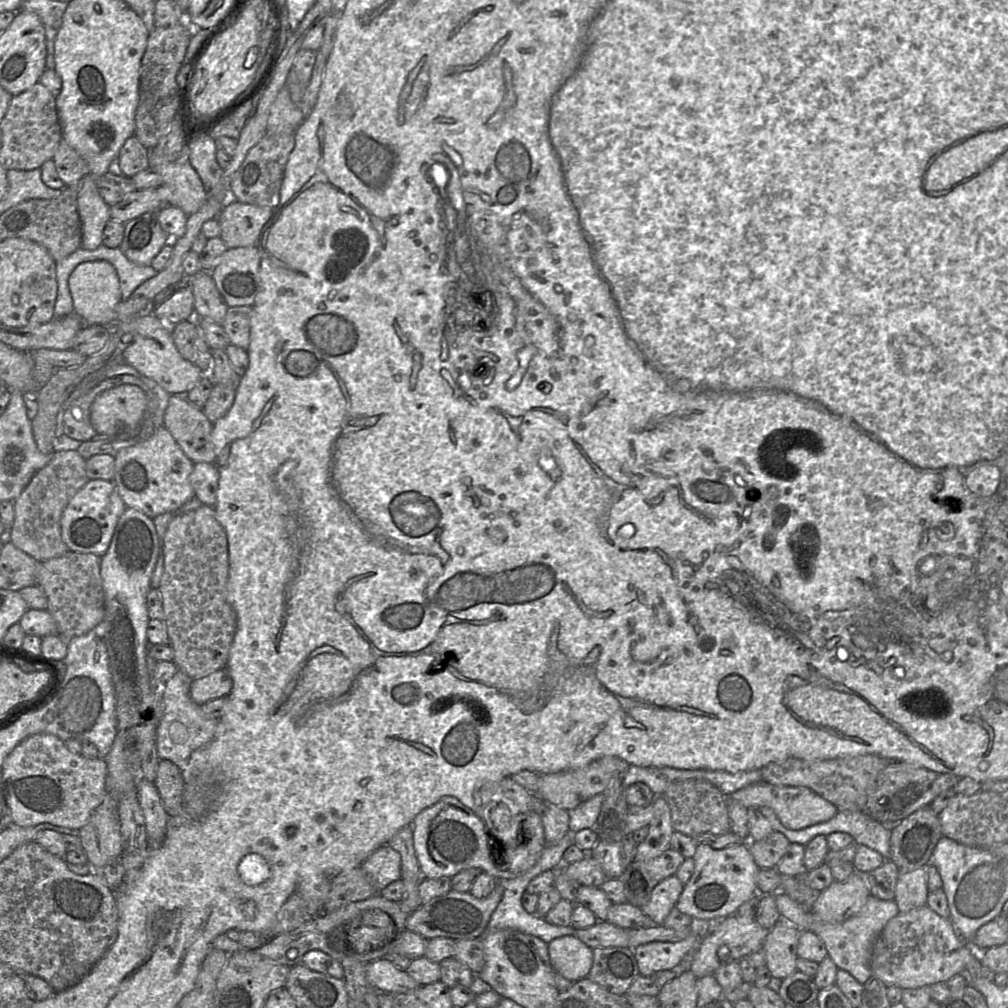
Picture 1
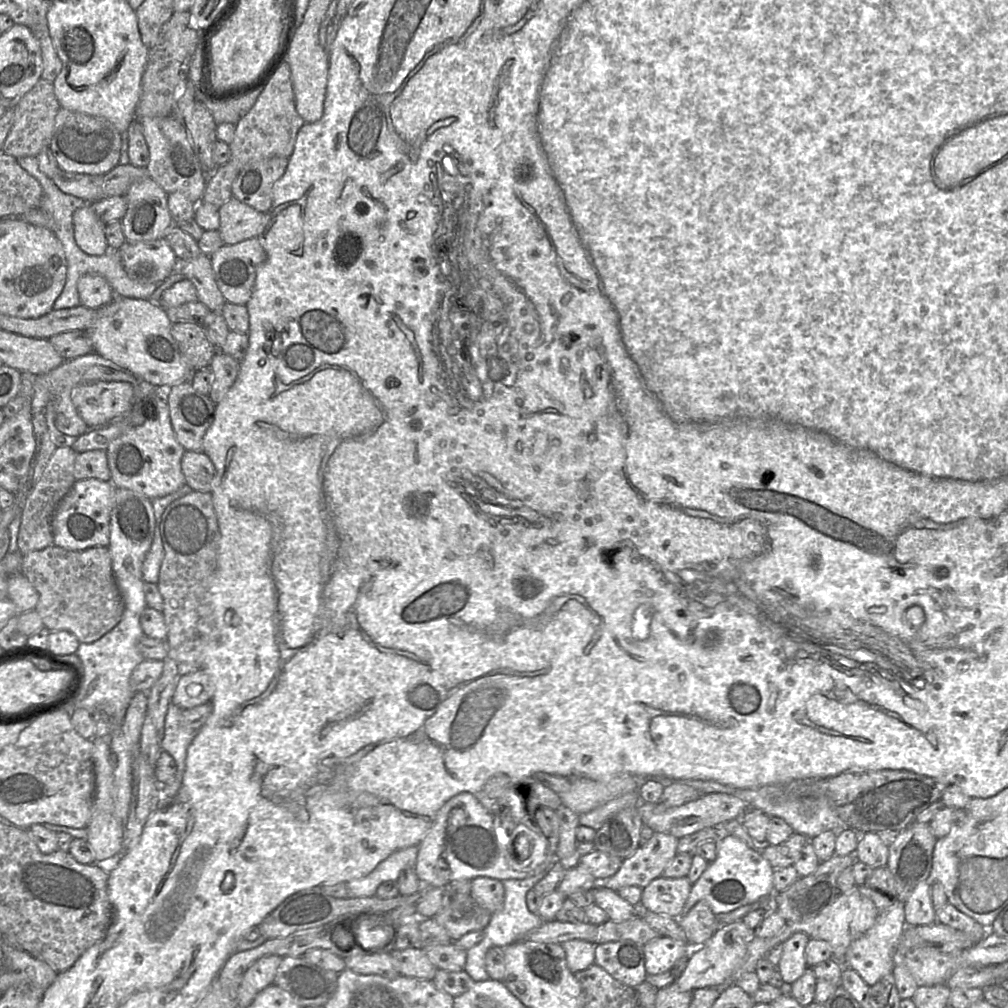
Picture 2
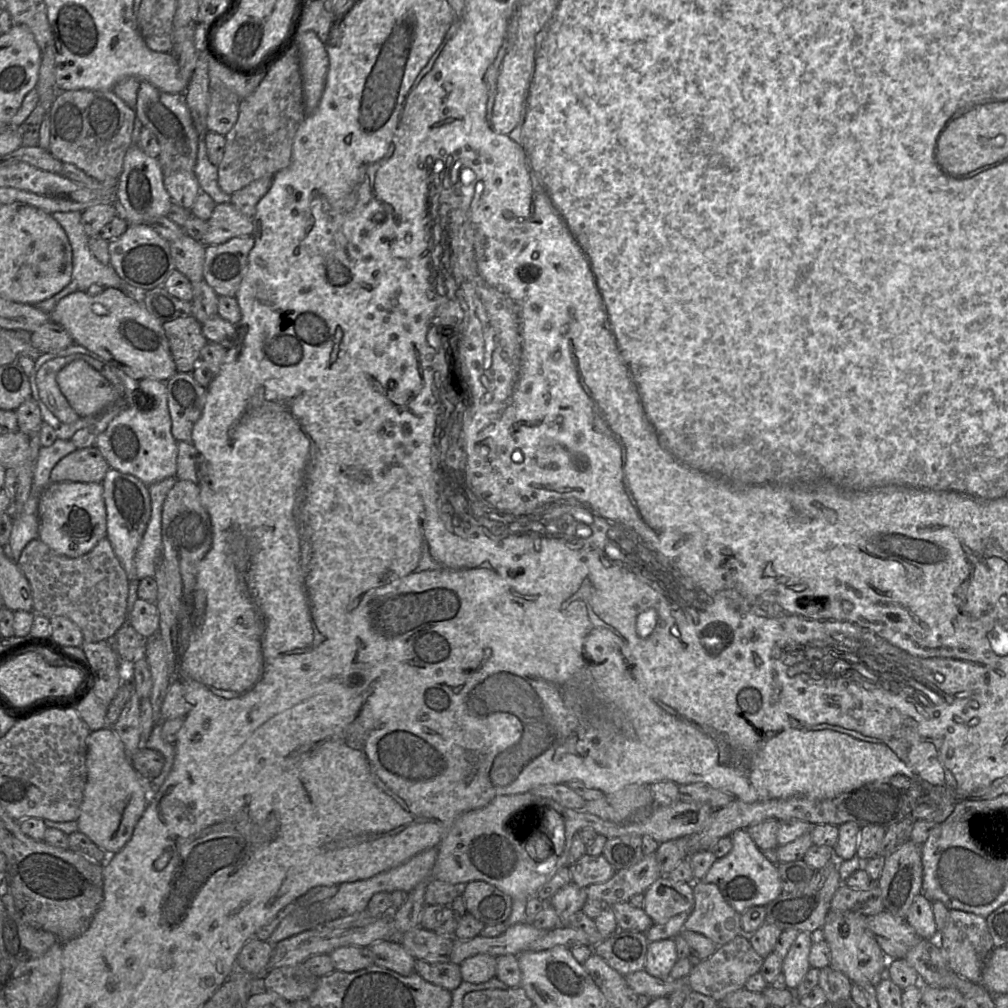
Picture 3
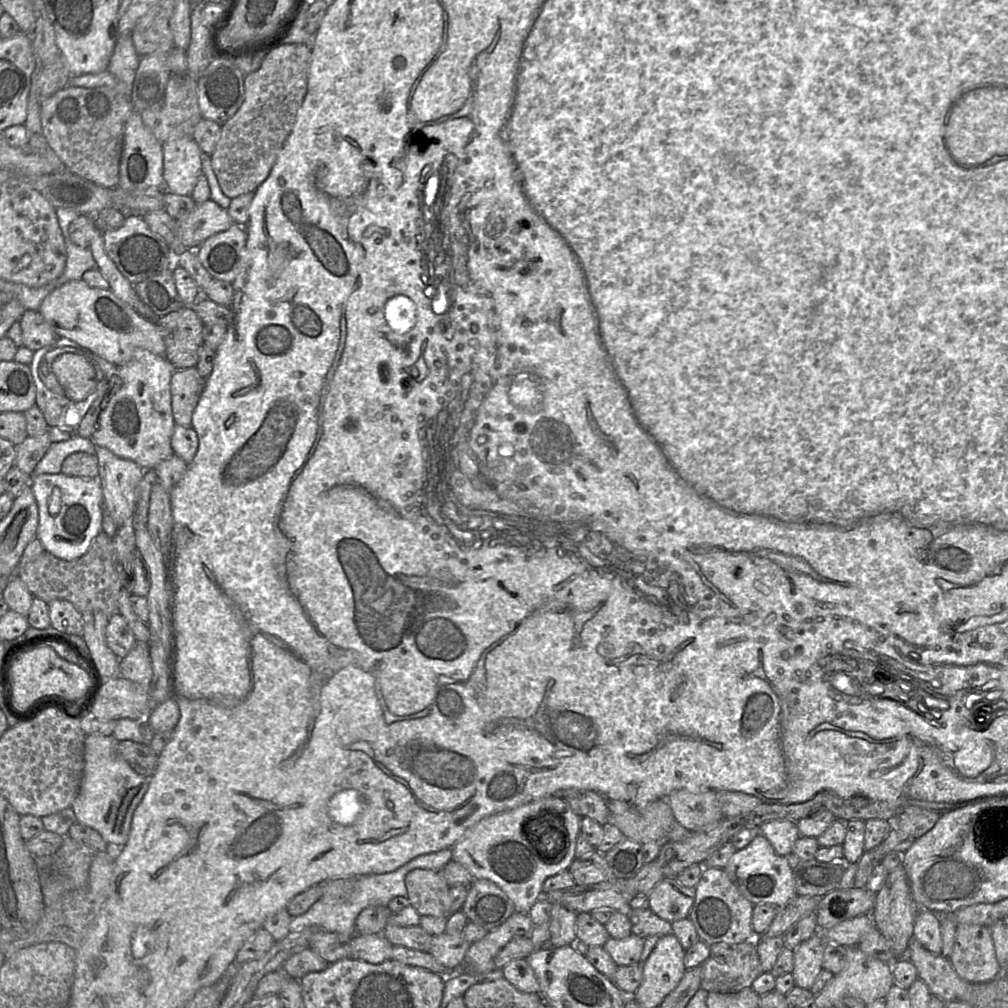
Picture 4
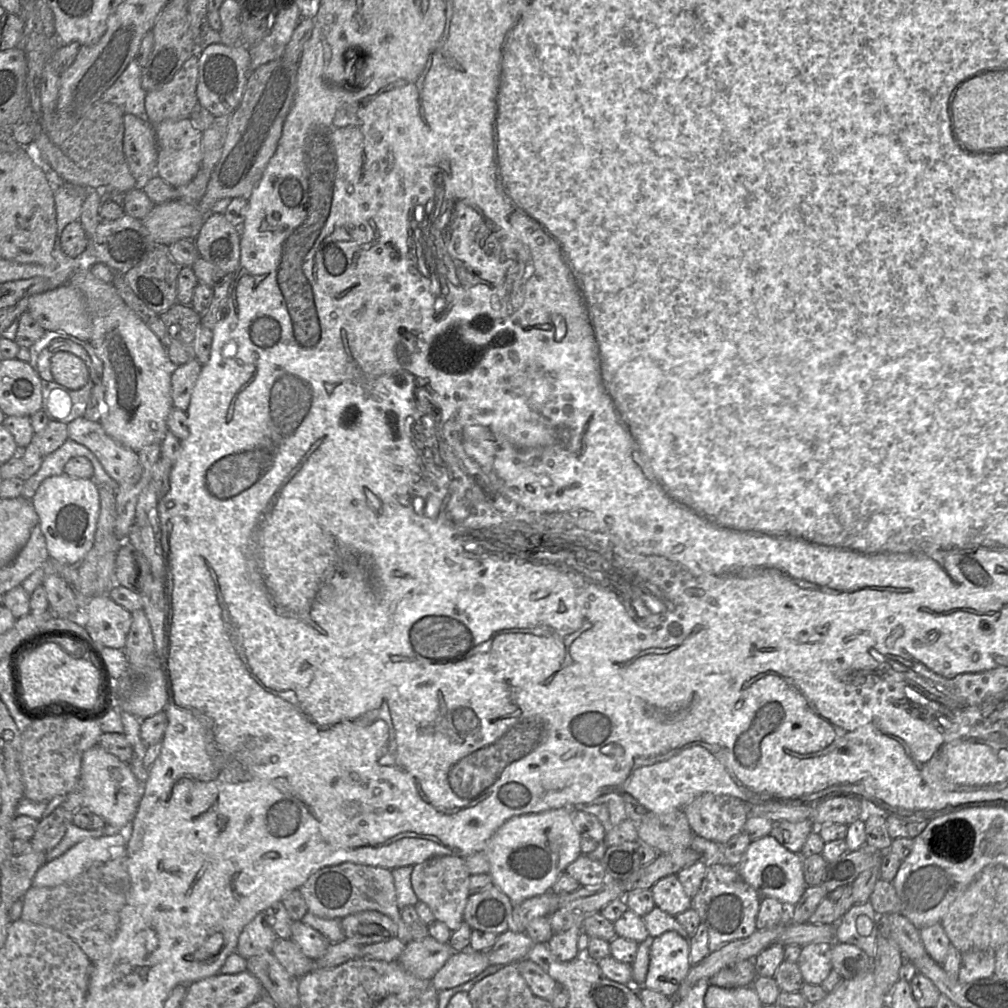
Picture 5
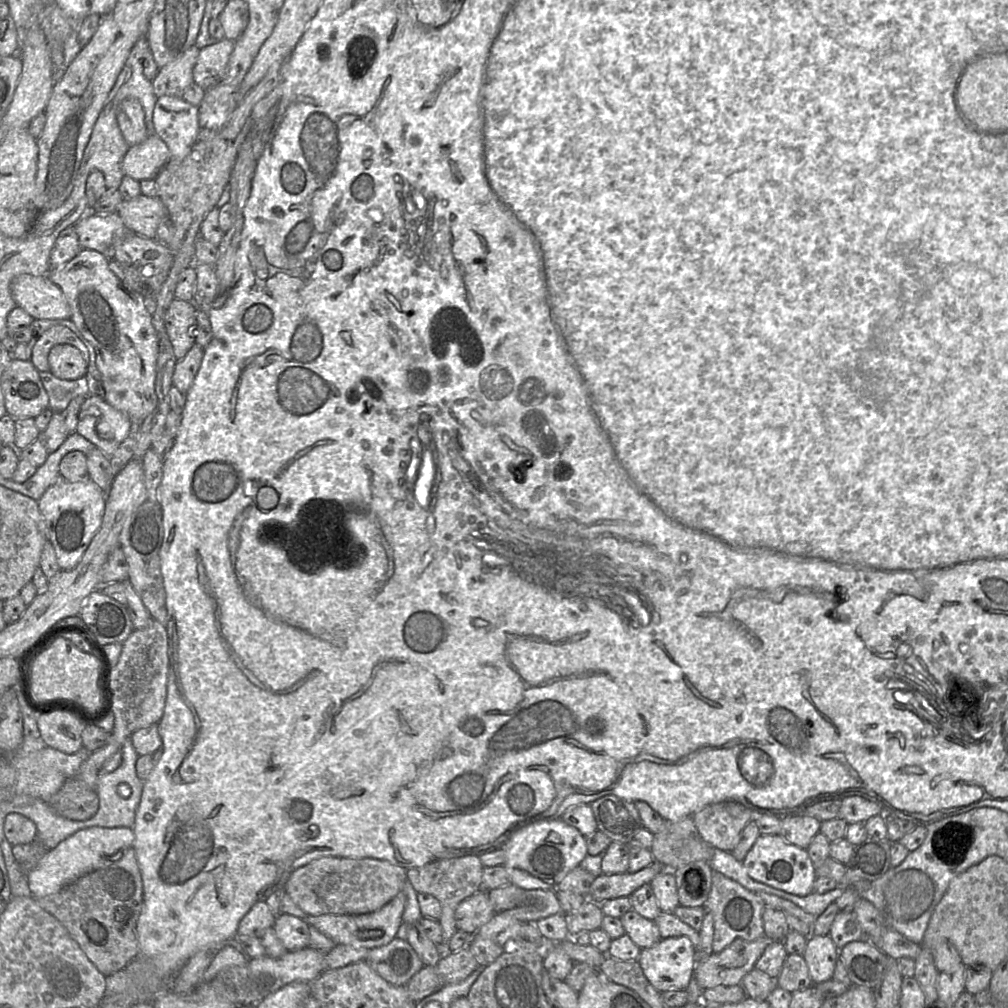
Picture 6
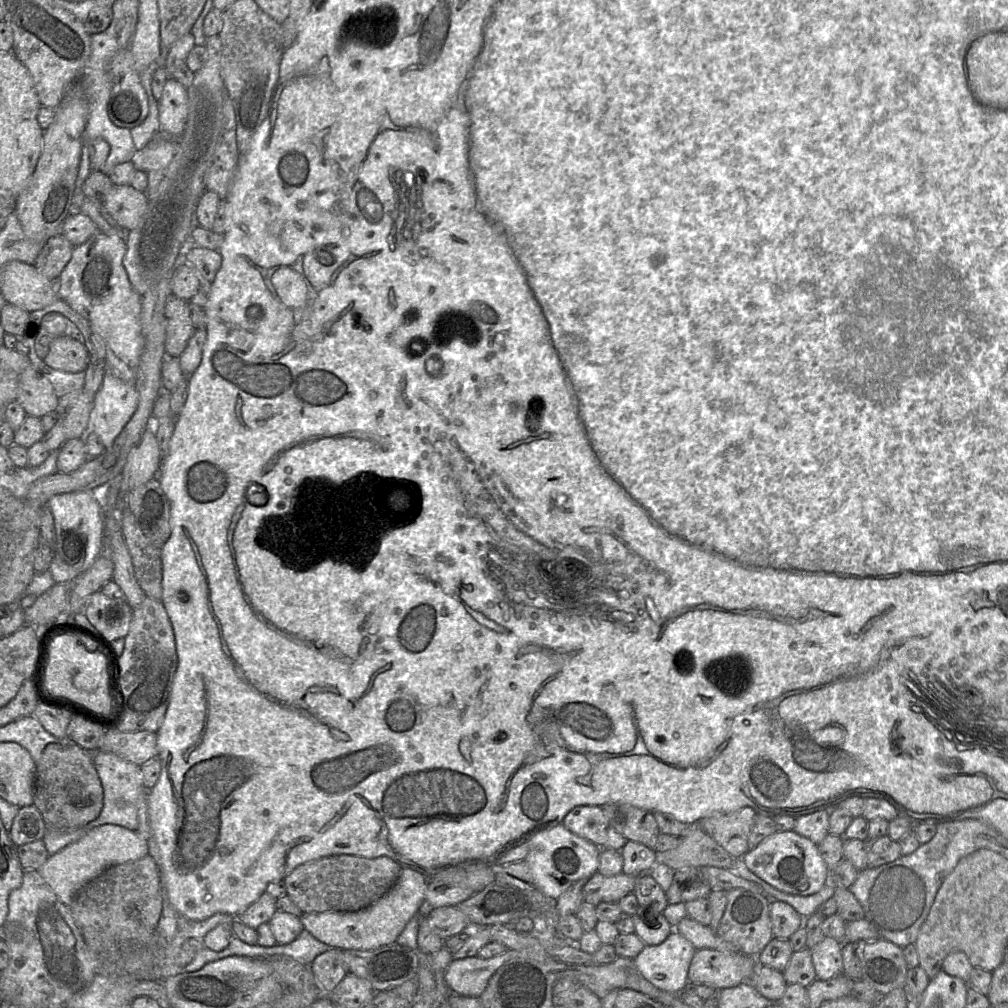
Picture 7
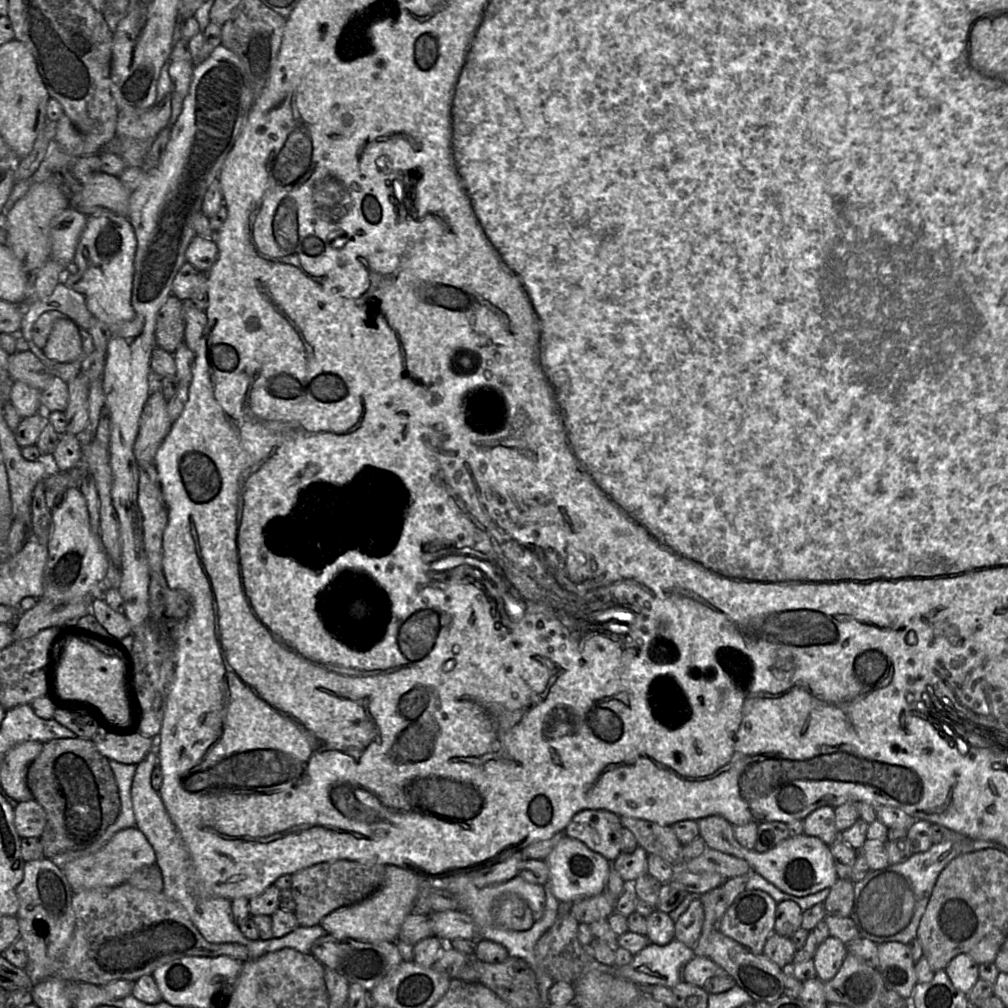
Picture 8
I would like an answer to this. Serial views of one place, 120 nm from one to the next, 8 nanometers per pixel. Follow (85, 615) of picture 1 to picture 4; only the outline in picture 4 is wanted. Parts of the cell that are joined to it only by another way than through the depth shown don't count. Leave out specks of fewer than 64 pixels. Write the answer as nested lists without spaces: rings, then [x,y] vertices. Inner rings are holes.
[[[101,531],[93,540],[89,550],[82,557],[65,561],[48,551],[43,551],[37,558],[17,569],[19,577],[30,593],[47,604],[53,600],[66,600],[79,611],[100,610],[108,618],[120,614],[118,599],[123,588],[122,577],[114,564],[113,540]]]

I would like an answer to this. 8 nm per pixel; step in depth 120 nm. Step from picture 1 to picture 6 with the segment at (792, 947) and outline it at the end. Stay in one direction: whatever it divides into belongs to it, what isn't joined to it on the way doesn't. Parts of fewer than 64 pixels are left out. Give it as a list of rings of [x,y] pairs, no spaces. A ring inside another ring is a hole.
[[[810,935],[803,953],[813,984],[832,979],[839,949],[829,935]]]

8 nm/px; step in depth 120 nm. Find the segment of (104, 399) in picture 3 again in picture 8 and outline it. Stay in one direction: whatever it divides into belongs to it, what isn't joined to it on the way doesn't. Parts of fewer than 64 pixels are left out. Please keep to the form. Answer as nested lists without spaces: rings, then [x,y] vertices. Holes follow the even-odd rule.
[[[68,317],[56,320],[43,351],[47,358],[57,362],[77,360],[83,353],[79,326]]]

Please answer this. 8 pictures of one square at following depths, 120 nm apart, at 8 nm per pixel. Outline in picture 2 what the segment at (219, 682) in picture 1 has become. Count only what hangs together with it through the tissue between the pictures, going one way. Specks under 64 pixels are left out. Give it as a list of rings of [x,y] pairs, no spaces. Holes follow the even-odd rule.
[[[202,670],[179,676],[171,703],[182,710],[209,703],[213,696],[209,676]]]

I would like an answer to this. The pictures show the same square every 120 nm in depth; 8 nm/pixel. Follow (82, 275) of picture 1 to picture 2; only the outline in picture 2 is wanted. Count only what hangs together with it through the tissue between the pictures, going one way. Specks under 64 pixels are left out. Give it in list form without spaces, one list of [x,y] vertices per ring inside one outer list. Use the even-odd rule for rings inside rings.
[[[83,275],[77,283],[80,305],[87,308],[100,308],[112,302],[116,294],[108,281],[99,275]]]

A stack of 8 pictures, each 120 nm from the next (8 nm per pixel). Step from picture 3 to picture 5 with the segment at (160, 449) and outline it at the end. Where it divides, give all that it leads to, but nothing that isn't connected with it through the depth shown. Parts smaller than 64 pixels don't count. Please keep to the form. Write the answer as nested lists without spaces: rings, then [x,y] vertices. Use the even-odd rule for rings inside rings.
[[[78,270],[68,280],[83,293],[86,311],[90,317],[92,335],[89,341],[103,364],[102,381],[105,402],[100,423],[104,431],[122,445],[138,452],[156,443],[162,443],[167,432],[167,419],[173,406],[172,374],[175,367],[167,348],[145,322],[124,302],[113,284],[96,278],[90,270]]]

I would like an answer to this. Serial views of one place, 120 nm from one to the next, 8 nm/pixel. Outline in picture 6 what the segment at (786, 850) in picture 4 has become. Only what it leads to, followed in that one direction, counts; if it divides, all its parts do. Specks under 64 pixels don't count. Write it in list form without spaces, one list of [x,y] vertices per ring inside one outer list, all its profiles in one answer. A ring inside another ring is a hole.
[[[807,815],[781,817],[779,835],[787,842],[806,849],[813,837],[820,832],[821,822]]]

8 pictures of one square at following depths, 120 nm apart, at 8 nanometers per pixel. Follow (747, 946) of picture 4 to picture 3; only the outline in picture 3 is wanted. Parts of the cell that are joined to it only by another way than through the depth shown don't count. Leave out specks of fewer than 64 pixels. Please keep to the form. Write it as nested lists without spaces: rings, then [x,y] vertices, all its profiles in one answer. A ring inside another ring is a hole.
[[[740,934],[727,944],[721,945],[708,958],[697,960],[688,975],[688,986],[716,1001],[721,1001],[728,994],[745,987],[747,980],[757,972],[764,959],[755,951],[747,935]]]

